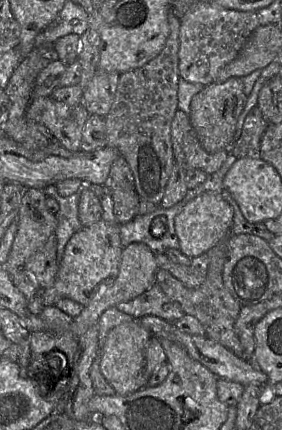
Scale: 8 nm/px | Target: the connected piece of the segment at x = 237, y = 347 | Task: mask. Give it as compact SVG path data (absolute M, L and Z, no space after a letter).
M232 234L221 239L206 254L209 257L209 265L203 283L197 288L187 288L170 272L157 269L155 283L173 301L177 302L185 315L197 318L205 329L205 335L211 340L231 350L235 355L242 358L242 345L235 332L234 324L239 316L241 305L225 287L222 272L228 256L228 240Z

